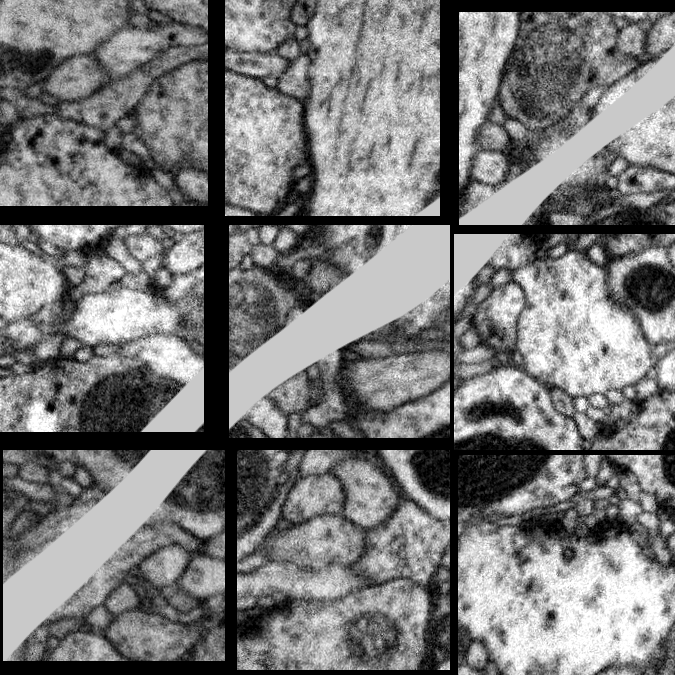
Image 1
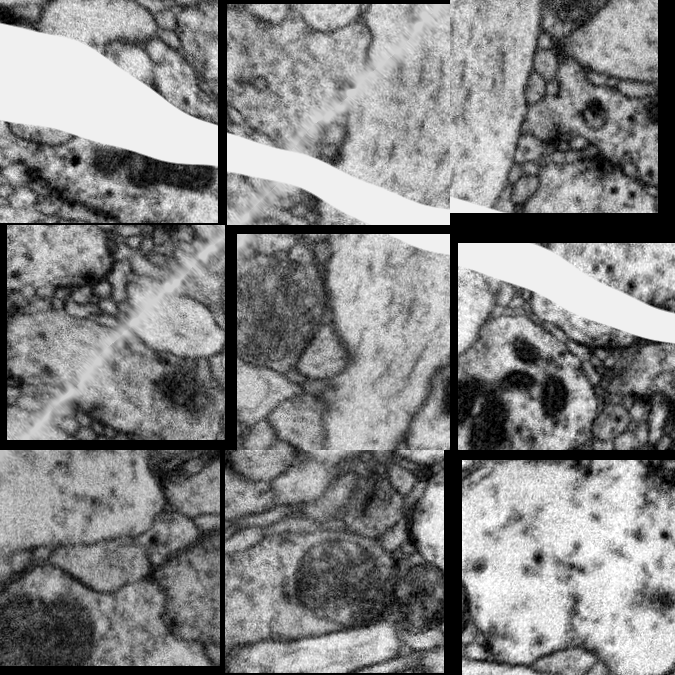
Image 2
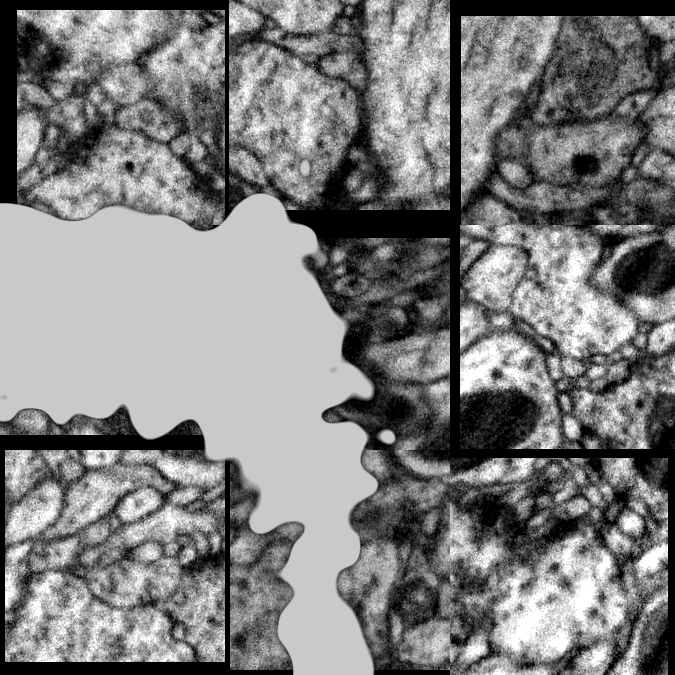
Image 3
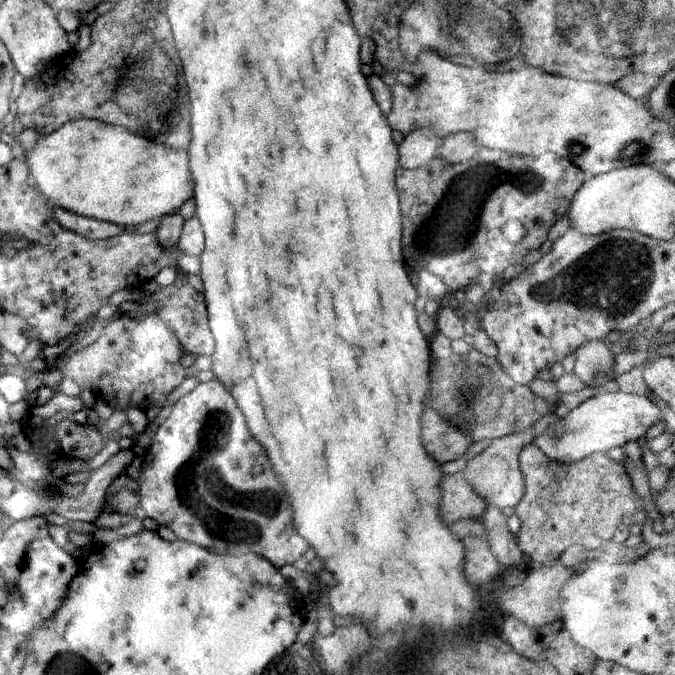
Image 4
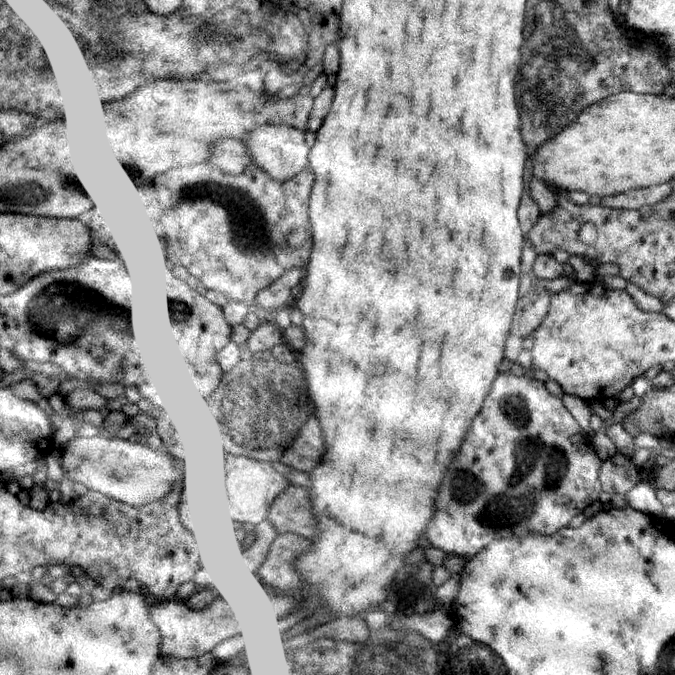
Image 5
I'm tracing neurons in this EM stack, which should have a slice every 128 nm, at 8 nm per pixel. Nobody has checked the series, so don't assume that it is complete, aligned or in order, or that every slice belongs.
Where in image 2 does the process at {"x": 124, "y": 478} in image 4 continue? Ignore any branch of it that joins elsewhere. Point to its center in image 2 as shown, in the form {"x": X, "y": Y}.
{"x": 612, "y": 420}

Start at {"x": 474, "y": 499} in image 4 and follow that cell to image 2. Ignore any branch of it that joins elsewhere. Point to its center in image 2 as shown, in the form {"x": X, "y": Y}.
{"x": 298, "y": 421}

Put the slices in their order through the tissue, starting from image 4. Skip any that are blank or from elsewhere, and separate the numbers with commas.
4, 5, 2, 1, 3

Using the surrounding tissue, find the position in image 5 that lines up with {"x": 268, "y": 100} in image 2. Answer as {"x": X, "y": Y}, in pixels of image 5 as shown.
{"x": 220, "y": 255}

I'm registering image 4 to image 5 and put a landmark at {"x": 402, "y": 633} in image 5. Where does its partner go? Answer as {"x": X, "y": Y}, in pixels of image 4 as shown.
{"x": 350, "y": 634}

